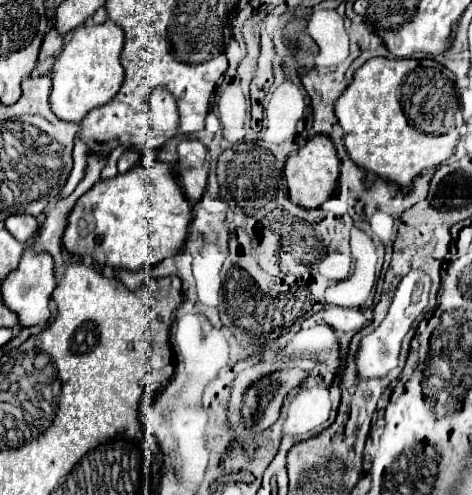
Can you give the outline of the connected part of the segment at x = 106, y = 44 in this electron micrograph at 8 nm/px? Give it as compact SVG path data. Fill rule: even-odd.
M112 20L104 24L78 26L72 38L64 44L62 54L54 62L52 70L52 112L66 122L82 122L82 118L96 106L110 102L122 86L124 68L120 64L120 52L124 44L124 32Z

